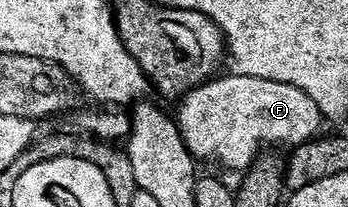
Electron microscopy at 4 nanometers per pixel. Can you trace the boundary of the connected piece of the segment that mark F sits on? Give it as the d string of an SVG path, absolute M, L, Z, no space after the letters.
M229 76L222 77L219 81L207 80L197 89L190 90L181 98L179 105L182 106L179 107L178 113L176 112L178 130L182 133L188 151L199 162L215 161L226 169L245 171L258 160L263 151L269 150L266 149L269 145L297 147L315 140L321 134L318 132L324 124L322 112L304 90L298 89L295 85L276 83L259 77Z

